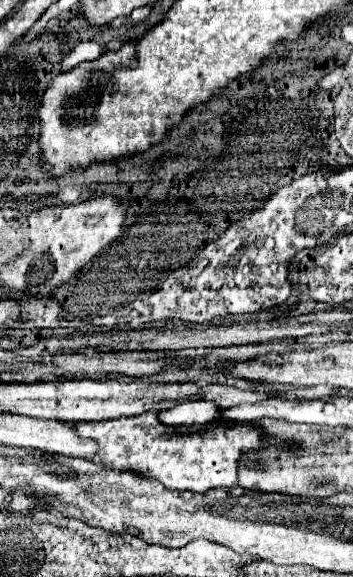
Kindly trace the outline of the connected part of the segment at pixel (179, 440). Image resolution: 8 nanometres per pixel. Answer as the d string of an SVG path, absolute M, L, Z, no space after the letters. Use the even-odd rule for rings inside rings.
M142 413L136 417L122 417L112 421L82 421L76 423L76 433L84 439L94 439L100 449L96 463L108 469L128 469L144 477L162 481L168 489L190 489L204 493L212 487L236 485L236 461L248 449L262 447L264 435L252 425L232 421L214 421L210 425L166 427L158 421L158 413Z

